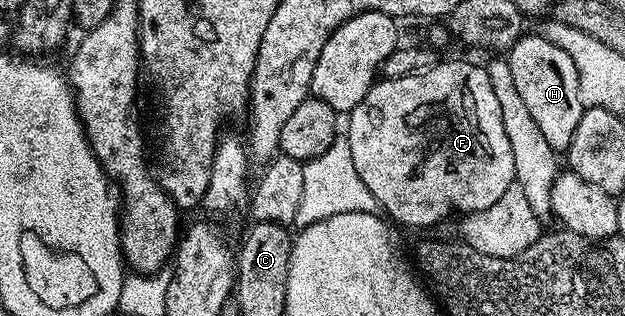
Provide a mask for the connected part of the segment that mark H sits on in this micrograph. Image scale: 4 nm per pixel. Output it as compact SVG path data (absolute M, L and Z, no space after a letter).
M525 34L508 49L506 59L518 95L528 107L538 130L544 134L551 149L557 152L567 151L585 109L578 94L578 70L574 70L570 54L566 54L566 50L558 50L554 42L546 42L544 36Z

